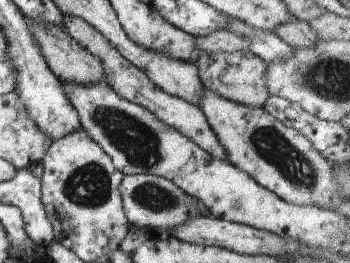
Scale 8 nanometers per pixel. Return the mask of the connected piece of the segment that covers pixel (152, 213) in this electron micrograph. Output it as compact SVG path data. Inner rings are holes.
M152 174L127 175L121 181L119 192L123 199L125 216L130 224L135 224L141 229L154 229L166 232L183 226L191 218L201 216L201 210L197 208L197 198L183 192L171 180Z

